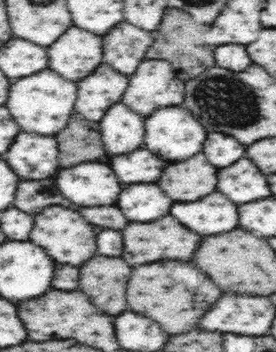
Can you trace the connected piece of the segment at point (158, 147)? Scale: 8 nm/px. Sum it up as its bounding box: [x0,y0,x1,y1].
[144,108,207,160]

